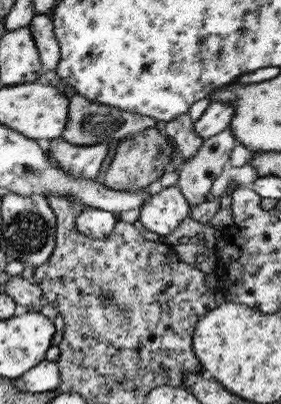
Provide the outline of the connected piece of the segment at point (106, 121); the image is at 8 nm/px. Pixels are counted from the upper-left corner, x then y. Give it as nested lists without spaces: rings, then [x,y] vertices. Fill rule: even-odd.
[[[63,93],[69,98],[68,108],[68,123],[66,124],[65,132],[61,138],[66,139],[75,145],[95,145],[98,143],[118,142],[125,137],[131,137],[147,129],[154,129],[157,122],[152,118],[125,112],[124,110],[116,109],[106,104],[99,104],[98,102],[91,102],[85,97],[75,94]]]

